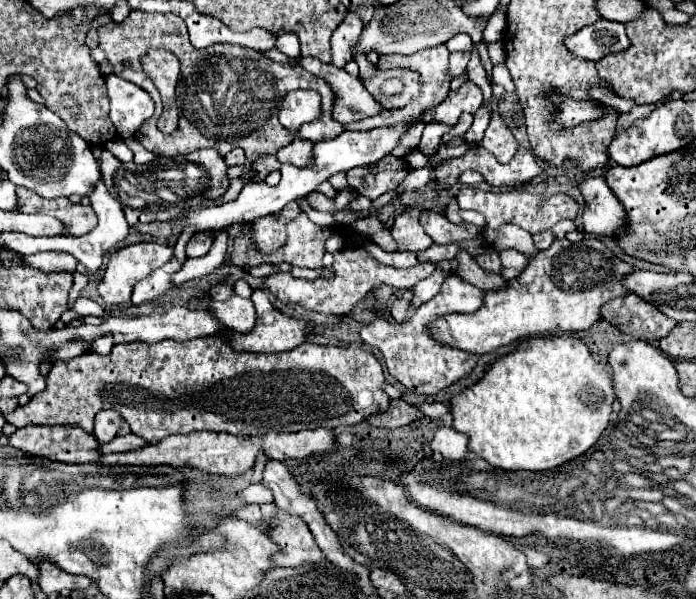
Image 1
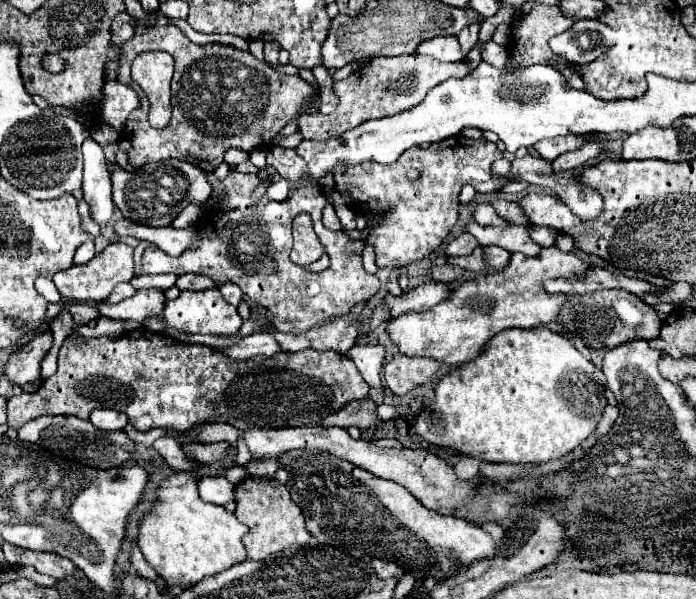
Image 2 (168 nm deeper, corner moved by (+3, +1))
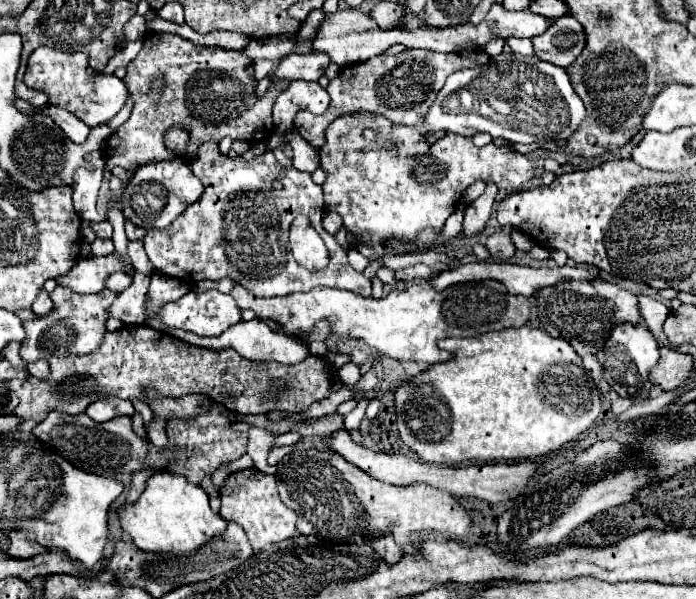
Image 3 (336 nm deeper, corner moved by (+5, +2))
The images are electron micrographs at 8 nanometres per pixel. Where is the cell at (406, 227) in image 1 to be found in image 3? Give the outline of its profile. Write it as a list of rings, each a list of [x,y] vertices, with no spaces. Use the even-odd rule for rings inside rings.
[[[352,113],[338,117],[332,121],[326,129],[326,143],[320,149],[320,167],[326,173],[326,181],[322,185],[324,189],[324,205],[326,209],[338,213],[344,221],[344,227],[350,231],[350,247],[360,251],[364,257],[380,257],[380,255],[396,255],[394,247],[402,249],[402,253],[408,253],[416,249],[418,243],[418,231],[426,227],[442,229],[448,215],[454,213],[456,203],[460,201],[460,195],[466,191],[468,185],[474,181],[494,181],[498,189],[502,191],[516,191],[522,184],[528,183],[534,175],[532,165],[526,155],[514,153],[508,147],[498,147],[494,143],[488,143],[484,147],[476,147],[472,143],[472,137],[460,137],[456,133],[448,133],[442,139],[428,143],[426,137],[422,137],[418,131],[396,125],[384,117],[378,117],[374,113]],[[364,129],[376,129],[378,133],[384,133],[384,137],[392,139],[396,145],[396,157],[394,153],[388,153],[384,145],[378,141],[362,141],[360,133]]]

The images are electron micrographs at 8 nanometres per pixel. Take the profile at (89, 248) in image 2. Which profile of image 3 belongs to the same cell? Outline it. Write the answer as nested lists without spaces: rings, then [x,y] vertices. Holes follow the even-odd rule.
[[[96,239],[96,241],[92,243],[92,253],[94,253],[96,257],[100,257],[100,255],[110,255],[110,253],[114,253],[114,243],[112,243],[110,239]]]

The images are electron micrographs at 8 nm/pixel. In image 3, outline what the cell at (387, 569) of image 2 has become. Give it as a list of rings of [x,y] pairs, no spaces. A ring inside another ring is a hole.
[[[391,535],[381,537],[378,539],[378,543],[374,543],[372,547],[386,563],[396,563],[402,557],[402,549],[396,545],[396,541]]]

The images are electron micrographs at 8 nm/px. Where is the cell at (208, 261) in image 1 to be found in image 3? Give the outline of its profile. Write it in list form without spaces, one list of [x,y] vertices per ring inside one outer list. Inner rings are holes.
[[[112,273],[112,277],[108,277],[108,281],[106,281],[106,287],[110,291],[120,293],[120,291],[124,291],[128,287],[128,283],[130,283],[130,277],[126,273]]]

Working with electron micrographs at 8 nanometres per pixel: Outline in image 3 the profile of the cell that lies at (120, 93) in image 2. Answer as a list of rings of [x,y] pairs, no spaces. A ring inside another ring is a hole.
[[[38,47],[28,59],[28,71],[24,83],[36,91],[48,95],[48,103],[74,113],[80,121],[90,127],[108,123],[126,103],[128,89],[116,75],[94,73],[90,75],[85,68],[89,66],[88,55],[82,51],[56,51],[52,47]]]

